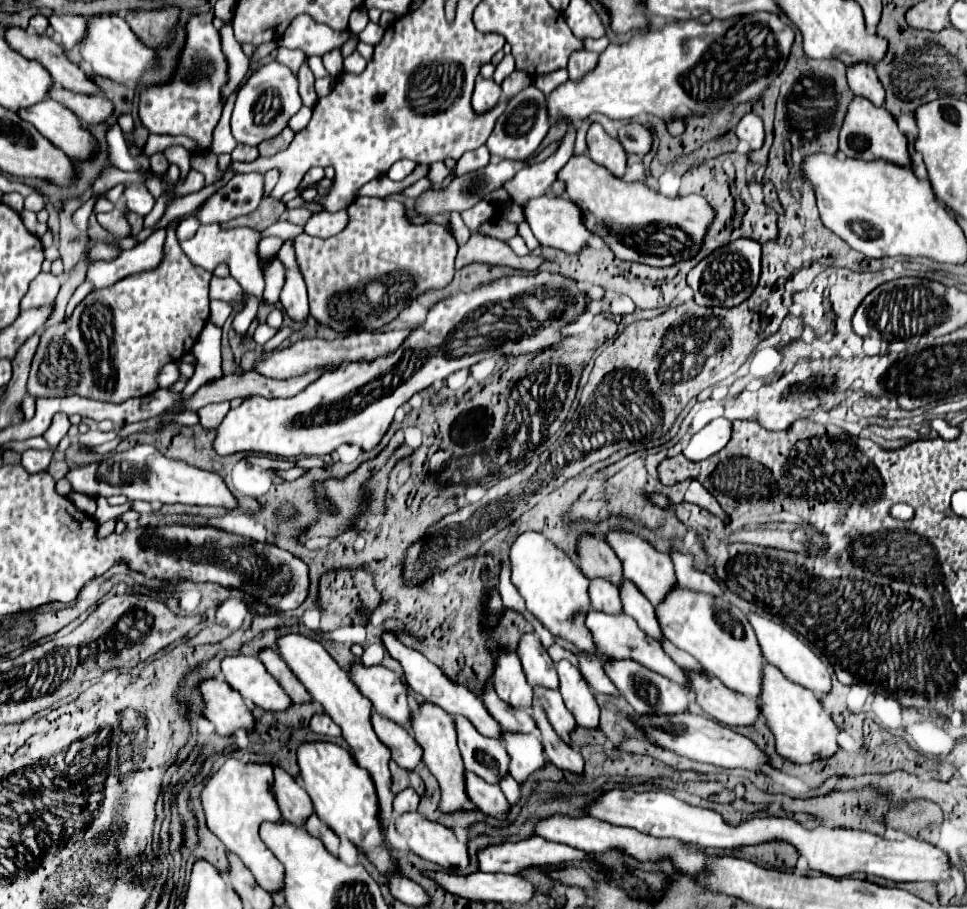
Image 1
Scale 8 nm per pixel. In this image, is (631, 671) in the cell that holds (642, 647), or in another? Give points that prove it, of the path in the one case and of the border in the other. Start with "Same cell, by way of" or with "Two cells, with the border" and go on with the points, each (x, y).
Two cells, with the border (609, 659), (632, 659), (639, 662), (642, 666), (648, 667), (650, 670), (663, 674), (666, 678), (677, 682), (677, 685), (686, 687)

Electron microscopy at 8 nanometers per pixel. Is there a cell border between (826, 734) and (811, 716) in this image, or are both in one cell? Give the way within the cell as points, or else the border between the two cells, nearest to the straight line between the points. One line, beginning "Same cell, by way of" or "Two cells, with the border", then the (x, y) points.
Same cell, by way of (819, 725)

